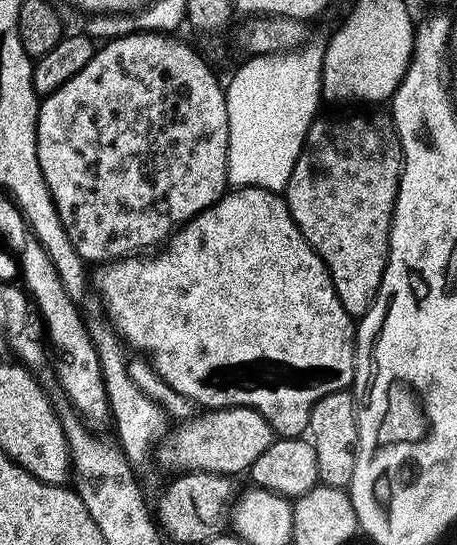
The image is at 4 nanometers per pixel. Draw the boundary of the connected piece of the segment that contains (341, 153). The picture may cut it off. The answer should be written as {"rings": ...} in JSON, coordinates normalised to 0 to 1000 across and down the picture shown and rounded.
{"rings":[[[853,213],[838,215],[759,215],[753,222],[740,222],[733,215],[691,218],[681,224],[672,255],[663,261],[663,273],[654,281],[650,299],[641,306],[641,321],[632,321],[632,336],[624,349],[624,367],[650,417],[663,426],[663,437],[689,455],[689,464],[711,483],[711,490],[724,506],[729,527],[737,534],[737,549],[746,549],[746,563],[770,585],[786,585],[786,580],[812,560],[812,550],[823,550],[829,521],[838,510],[838,488],[847,461],[847,440],[856,435],[856,389],[864,383],[864,367],[873,349],[873,321],[882,314],[882,272],[873,261],[873,250],[864,239]]]}

